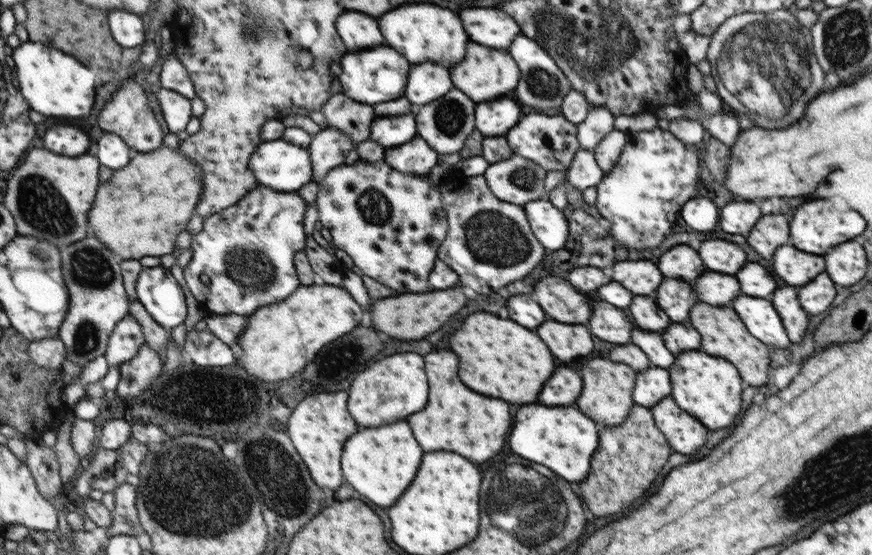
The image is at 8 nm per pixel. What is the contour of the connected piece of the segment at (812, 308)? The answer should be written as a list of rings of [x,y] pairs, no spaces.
[[[822,272],[818,274],[812,282],[808,282],[806,286],[802,286],[798,290],[798,300],[800,306],[808,314],[820,314],[824,312],[836,296],[835,282],[829,277],[829,274]]]

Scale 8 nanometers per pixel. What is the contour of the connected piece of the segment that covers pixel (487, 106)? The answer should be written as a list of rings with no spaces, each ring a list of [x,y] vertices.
[[[492,100],[476,106],[476,128],[484,137],[505,137],[522,116],[521,106],[514,100]]]

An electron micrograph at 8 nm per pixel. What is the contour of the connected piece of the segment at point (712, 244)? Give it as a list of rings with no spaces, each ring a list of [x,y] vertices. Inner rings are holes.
[[[706,240],[698,252],[704,264],[714,272],[736,274],[746,264],[746,252],[728,240]]]

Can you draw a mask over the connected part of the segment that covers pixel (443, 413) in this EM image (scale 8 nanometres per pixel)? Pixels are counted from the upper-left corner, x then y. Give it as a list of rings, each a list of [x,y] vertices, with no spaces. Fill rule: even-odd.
[[[450,350],[430,352],[424,356],[426,374],[430,382],[430,396],[424,410],[408,416],[416,442],[424,452],[450,450],[472,462],[486,462],[496,456],[506,444],[506,436],[512,426],[510,404],[500,398],[488,398],[466,388],[458,378],[458,356]]]

